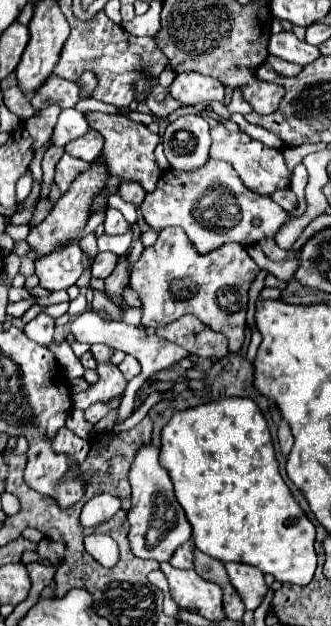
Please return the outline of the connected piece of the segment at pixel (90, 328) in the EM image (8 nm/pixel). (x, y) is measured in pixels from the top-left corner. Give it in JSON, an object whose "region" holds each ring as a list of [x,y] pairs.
{"region":[[[84,311],[82,315],[74,317],[70,321],[70,331],[74,333],[74,337],[82,343],[104,343],[116,351],[124,351],[132,357],[136,357],[142,365],[142,373],[138,377],[134,377],[132,381],[128,382],[124,397],[122,398],[121,404],[118,408],[119,419],[116,421],[116,425],[123,423],[128,417],[130,417],[134,411],[134,397],[136,391],[142,387],[142,383],[146,381],[148,375],[156,373],[156,371],[162,371],[162,369],[168,369],[168,367],[174,367],[176,363],[180,363],[184,357],[188,357],[190,353],[184,351],[182,347],[166,341],[166,339],[160,339],[154,331],[150,329],[142,329],[142,327],[134,327],[134,325],[126,325],[126,323],[120,323],[120,321],[102,321],[98,313],[94,311]]]}

